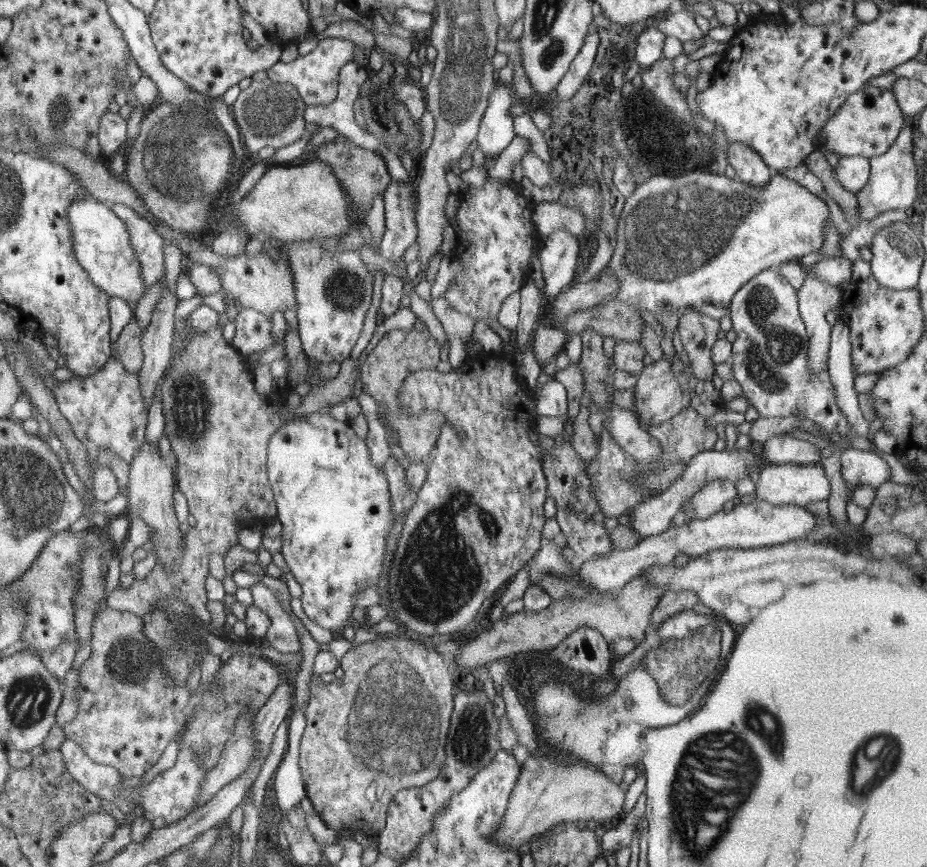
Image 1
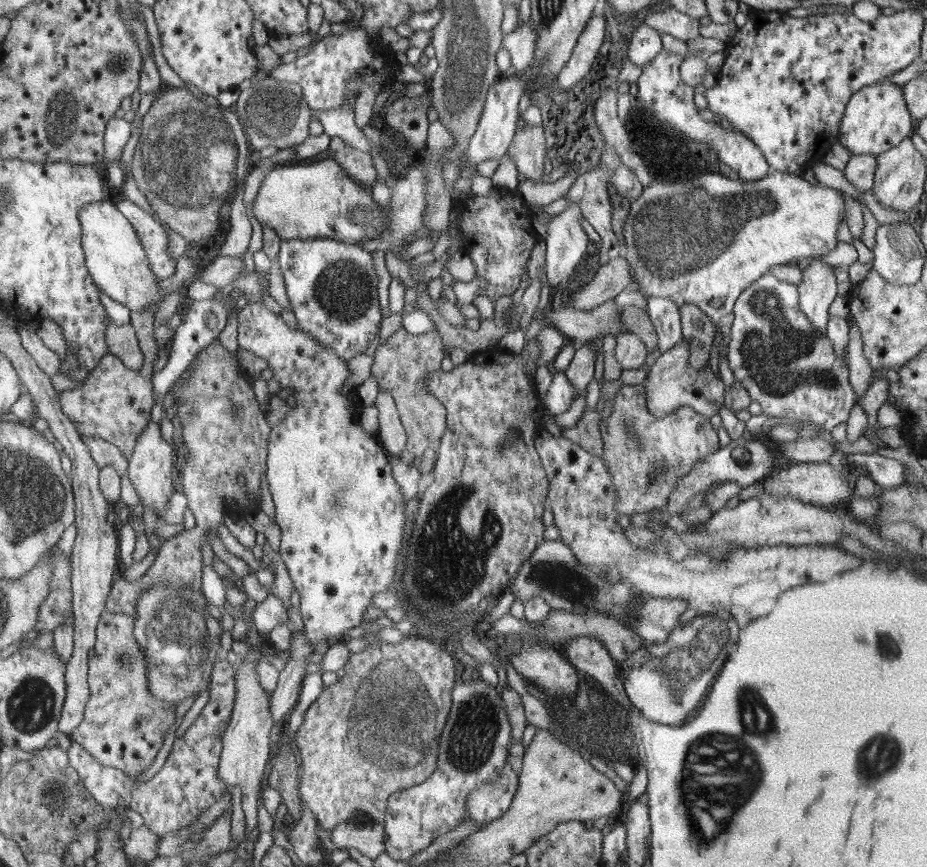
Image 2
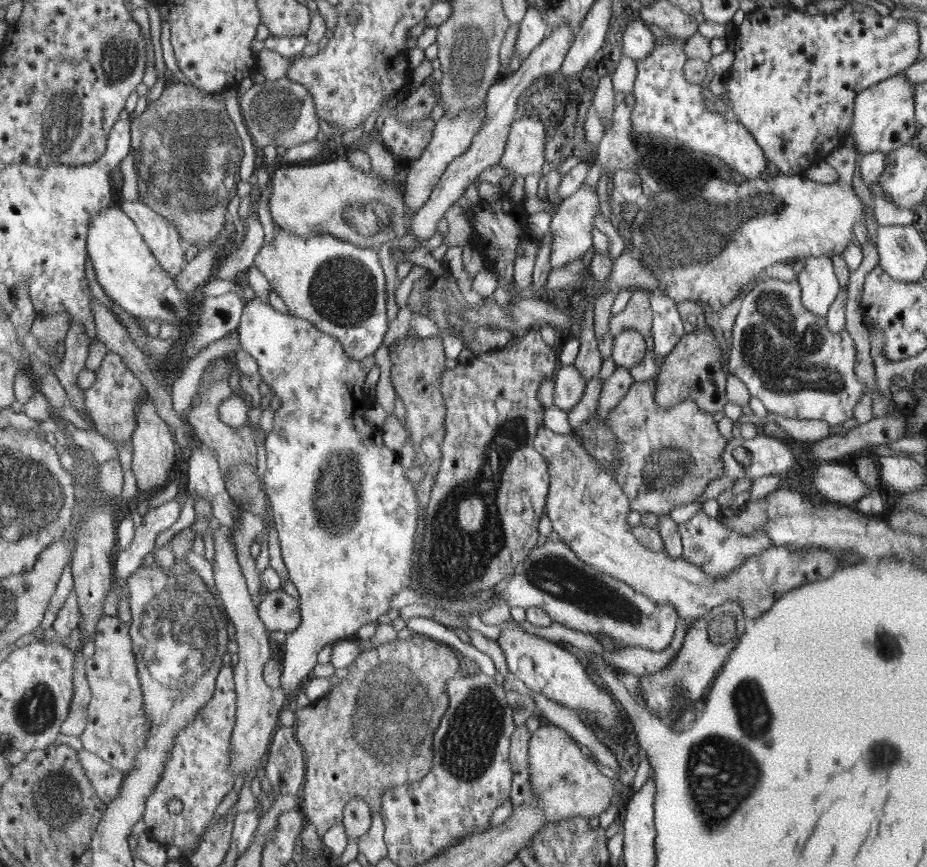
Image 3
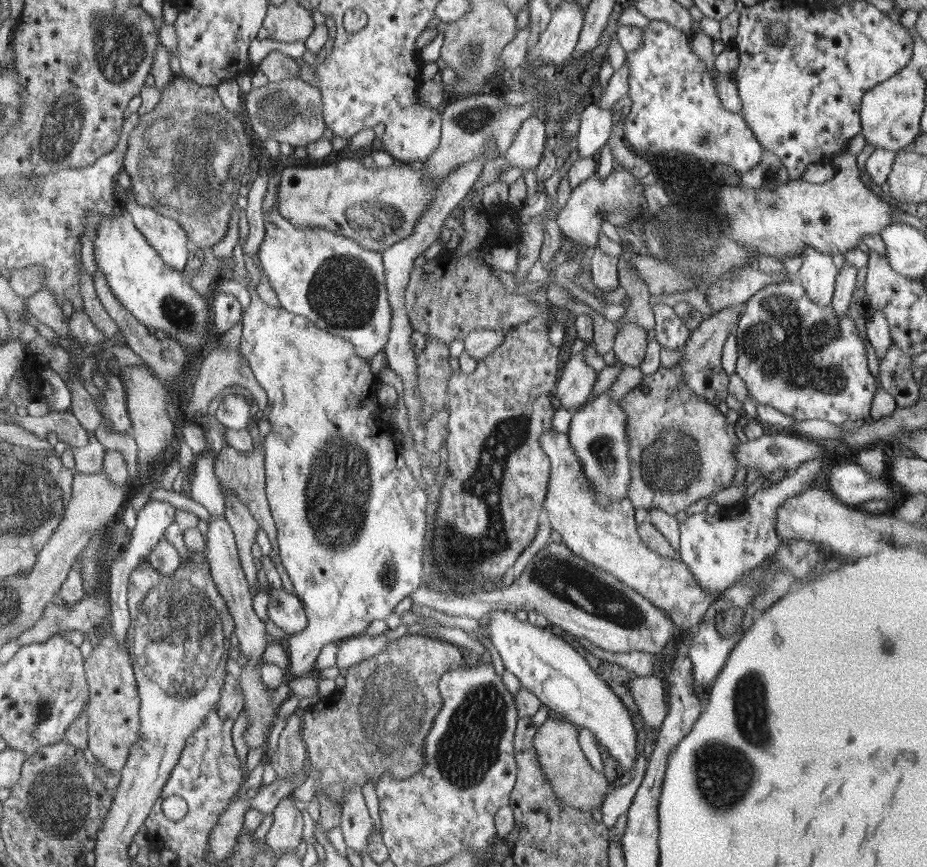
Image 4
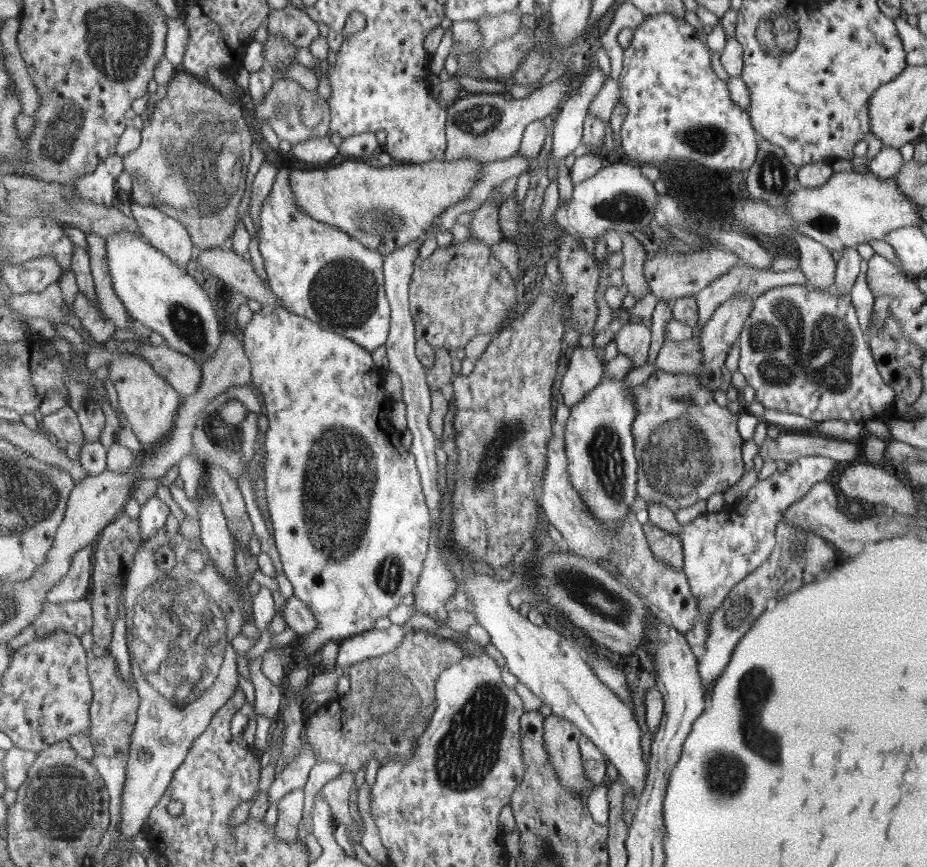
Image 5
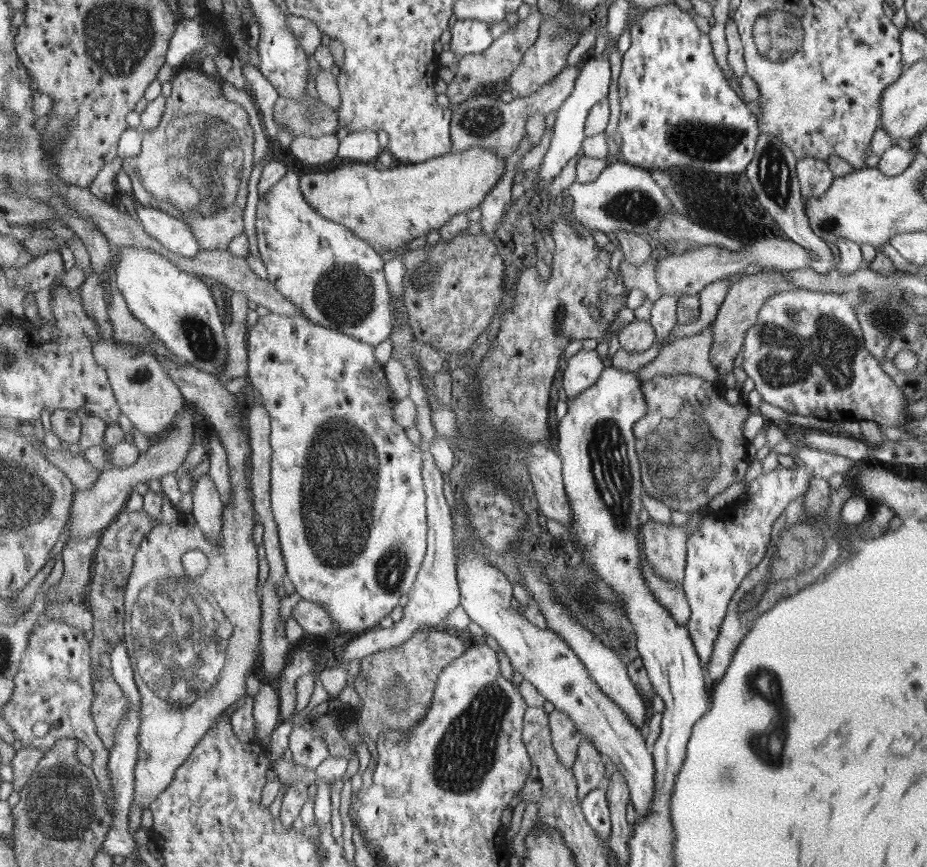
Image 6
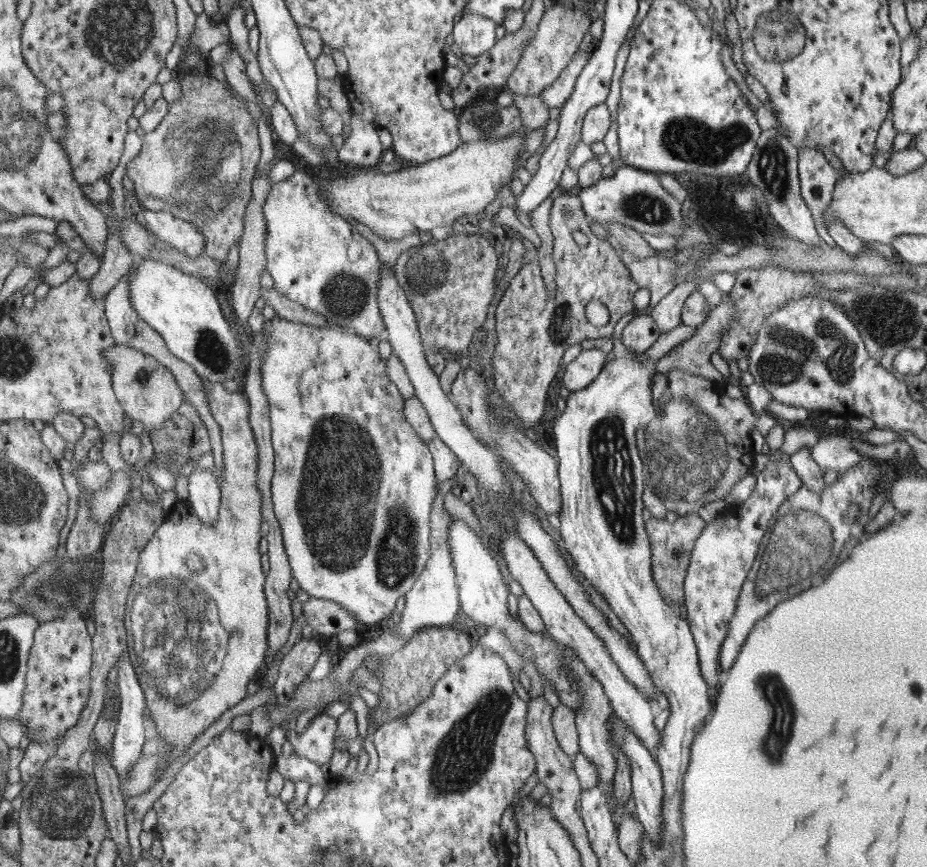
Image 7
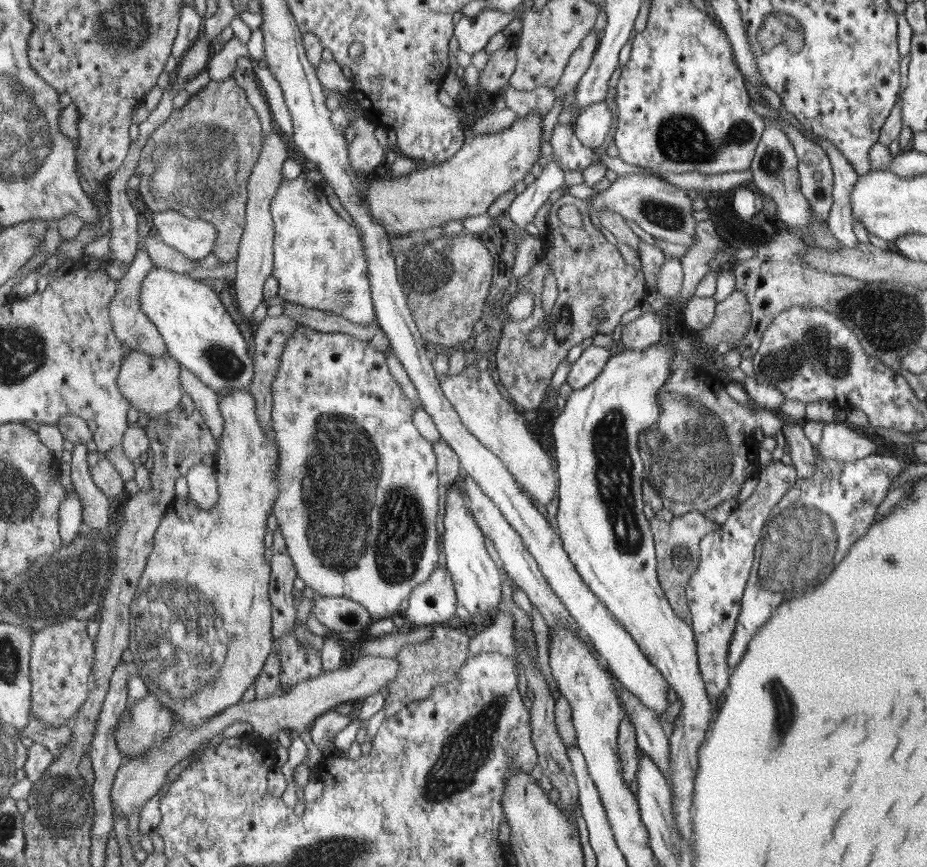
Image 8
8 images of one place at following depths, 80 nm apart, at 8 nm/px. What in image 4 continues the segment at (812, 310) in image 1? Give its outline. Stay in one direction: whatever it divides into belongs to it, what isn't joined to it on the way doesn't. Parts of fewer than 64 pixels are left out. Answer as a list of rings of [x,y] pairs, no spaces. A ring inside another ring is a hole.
[[[812,247],[801,252],[802,266],[797,276],[812,302],[821,307],[830,305],[836,290],[837,269],[831,254],[826,254]]]

